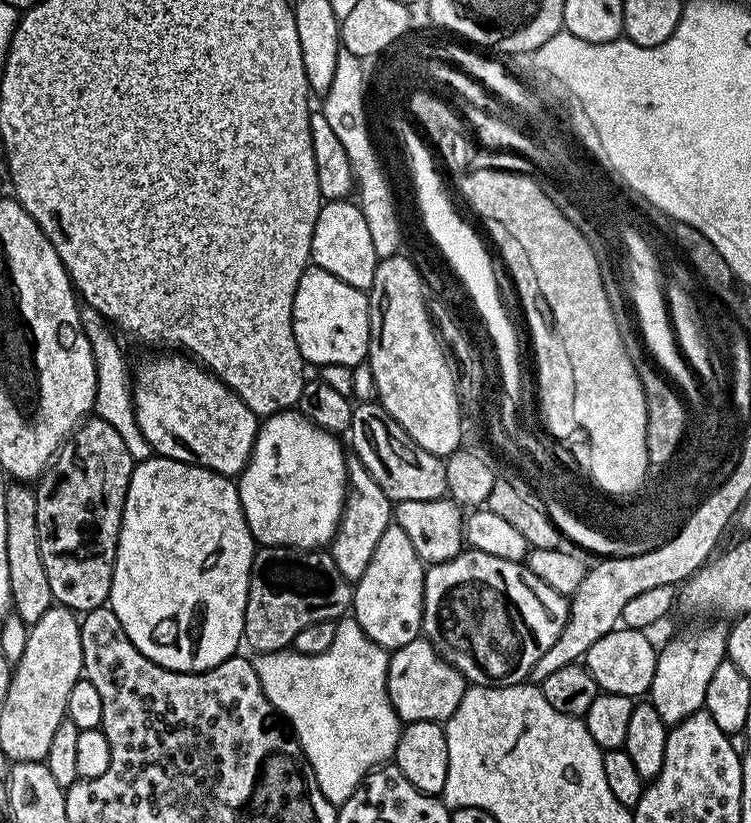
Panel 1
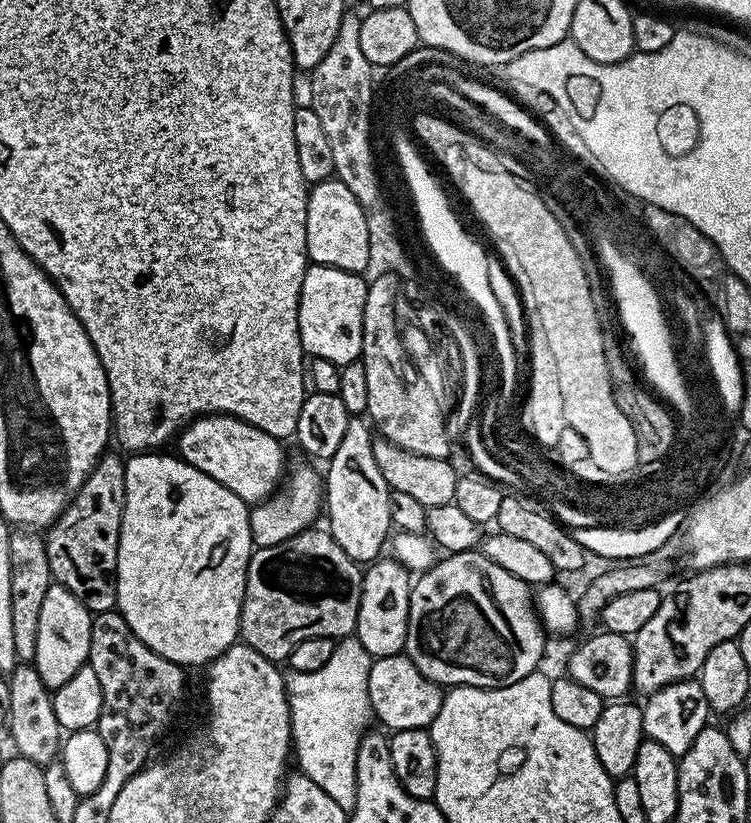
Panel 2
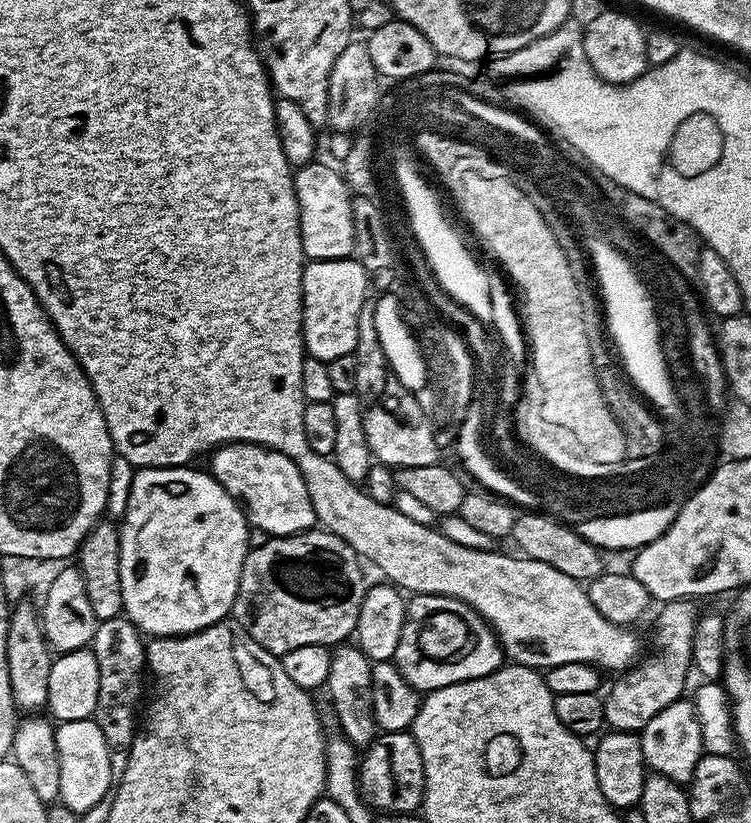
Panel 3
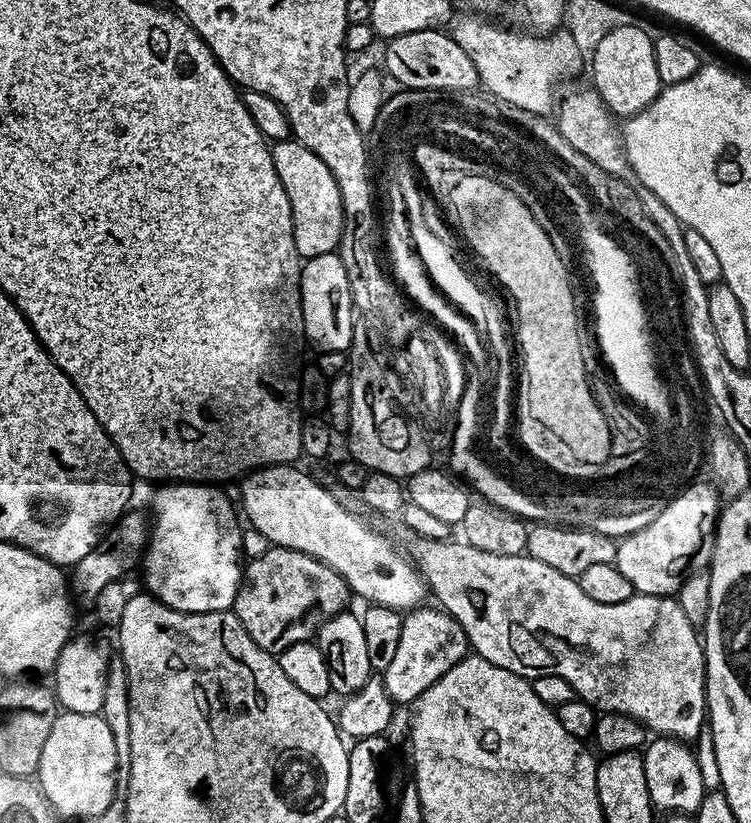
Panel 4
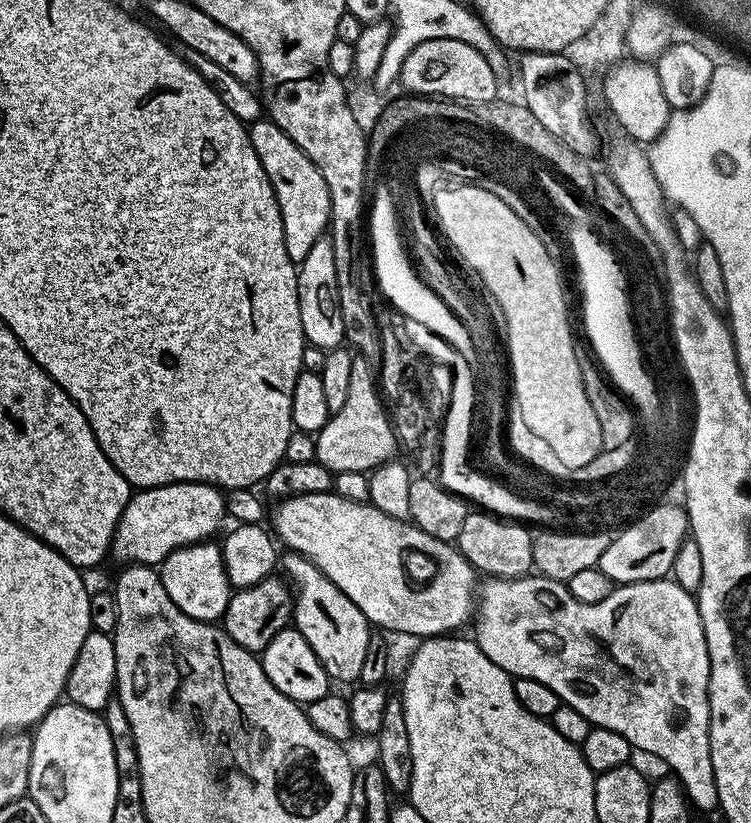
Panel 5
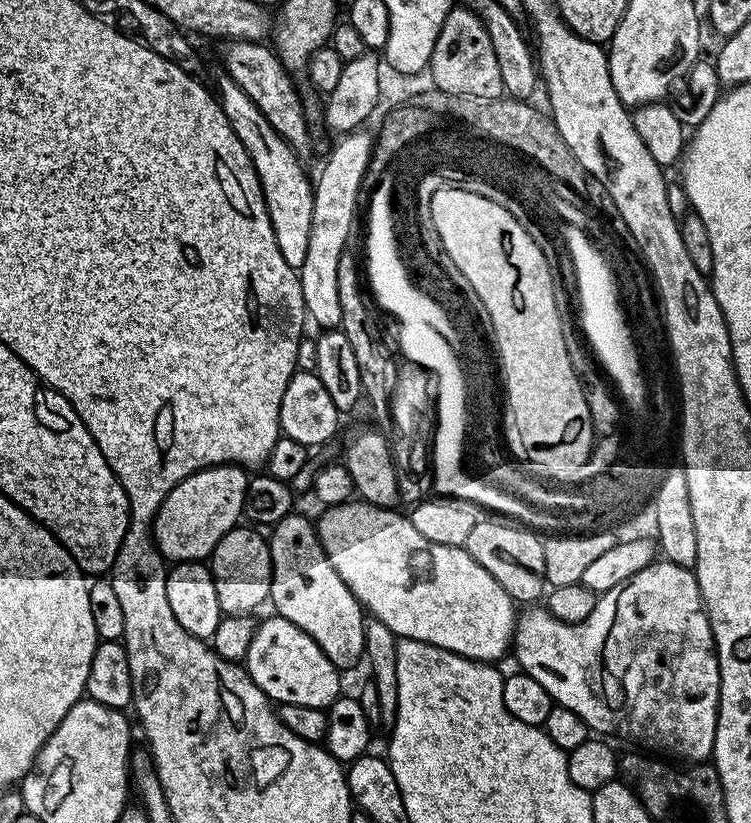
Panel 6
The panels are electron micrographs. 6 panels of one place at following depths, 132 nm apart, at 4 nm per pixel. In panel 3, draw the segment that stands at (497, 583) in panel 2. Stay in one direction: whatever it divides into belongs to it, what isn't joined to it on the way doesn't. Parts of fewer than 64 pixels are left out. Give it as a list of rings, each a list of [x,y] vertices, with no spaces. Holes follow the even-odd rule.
[[[416,594],[404,609],[404,625],[394,663],[412,688],[427,694],[442,686],[482,678],[504,667],[506,657],[500,637],[466,602],[453,596]]]

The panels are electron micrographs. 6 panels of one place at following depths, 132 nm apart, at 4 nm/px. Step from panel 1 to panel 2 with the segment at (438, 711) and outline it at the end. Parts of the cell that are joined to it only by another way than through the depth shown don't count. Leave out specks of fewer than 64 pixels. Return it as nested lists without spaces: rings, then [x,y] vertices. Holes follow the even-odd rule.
[[[401,654],[373,659],[368,693],[373,717],[377,721],[381,720],[385,729],[401,732],[415,728],[431,729],[434,718],[438,718],[438,710],[442,710],[445,689],[423,676],[407,654]]]

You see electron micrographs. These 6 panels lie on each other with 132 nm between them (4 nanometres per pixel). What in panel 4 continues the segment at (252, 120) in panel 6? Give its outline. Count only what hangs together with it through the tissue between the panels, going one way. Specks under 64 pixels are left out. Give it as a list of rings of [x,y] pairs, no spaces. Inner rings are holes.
[[[294,138],[277,140],[271,145],[271,149],[274,170],[278,170],[278,178],[282,178],[286,198],[290,198],[294,246],[298,246],[298,254],[304,260],[309,260],[318,254],[336,252],[344,233],[344,211],[338,182],[334,182],[330,166],[326,166],[326,162],[318,158],[318,154],[306,150],[306,146],[302,146]]]

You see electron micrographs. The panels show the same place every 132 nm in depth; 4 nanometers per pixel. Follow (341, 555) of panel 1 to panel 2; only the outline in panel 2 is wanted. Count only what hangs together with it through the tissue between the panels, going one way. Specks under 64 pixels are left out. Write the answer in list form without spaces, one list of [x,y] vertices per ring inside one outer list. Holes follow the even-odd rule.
[[[349,419],[346,434],[338,446],[338,451],[327,461],[328,476],[326,472],[322,480],[326,516],[328,512],[326,530],[334,538],[334,542],[342,546],[342,550],[350,559],[361,566],[381,559],[383,552],[380,551],[383,548],[385,551],[394,528],[390,518],[393,491],[389,488],[386,478],[382,478],[378,462],[374,462],[373,439],[374,432],[367,419]]]

